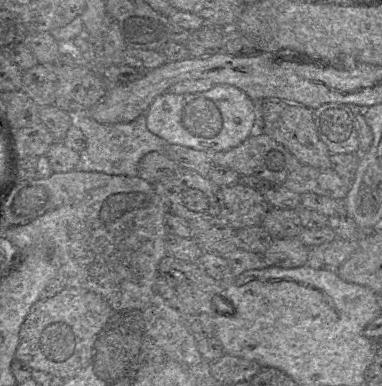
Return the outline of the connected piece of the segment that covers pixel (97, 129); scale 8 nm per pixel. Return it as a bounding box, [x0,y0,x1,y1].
[75,113,168,176]

